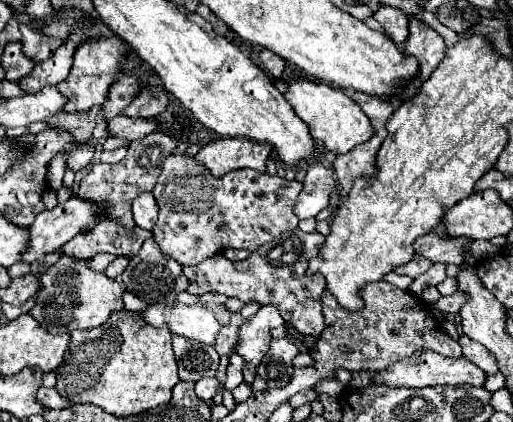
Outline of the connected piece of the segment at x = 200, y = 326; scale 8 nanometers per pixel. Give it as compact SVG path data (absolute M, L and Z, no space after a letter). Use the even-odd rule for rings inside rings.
M167 302L167 304L151 304L143 318L151 326L167 326L171 334L179 334L203 344L215 344L217 334L221 330L221 324L213 316L213 312L205 310L203 306L187 306L179 302Z

